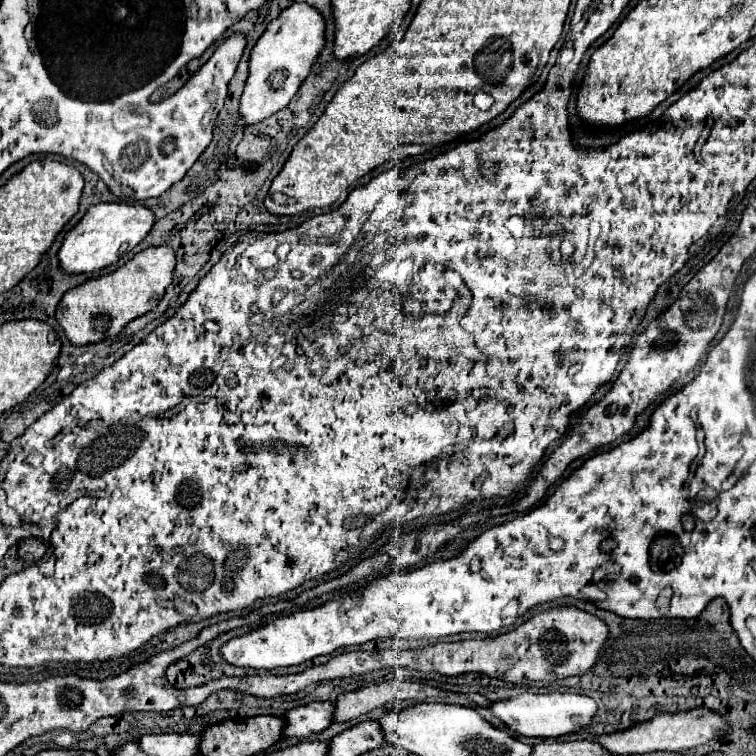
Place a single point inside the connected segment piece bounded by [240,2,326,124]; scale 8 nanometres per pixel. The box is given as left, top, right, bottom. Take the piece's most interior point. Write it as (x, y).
(282, 59)

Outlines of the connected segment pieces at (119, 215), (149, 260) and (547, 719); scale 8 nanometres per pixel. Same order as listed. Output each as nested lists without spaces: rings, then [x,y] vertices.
[[[106,202],[92,206],[86,216],[66,234],[60,248],[60,264],[66,272],[96,272],[104,266],[114,264],[122,254],[130,252],[154,224],[154,214],[142,204],[124,204],[124,202]]]
[[[170,246],[146,248],[138,252],[130,262],[126,262],[122,268],[116,268],[110,274],[90,278],[78,288],[66,292],[66,296],[60,300],[56,308],[56,320],[64,328],[70,342],[76,346],[102,342],[104,338],[116,336],[128,322],[132,322],[138,316],[144,316],[146,312],[158,306],[160,298],[172,282],[174,266],[176,254]]]
[[[548,692],[548,694],[518,694],[512,698],[502,698],[490,702],[492,714],[504,722],[512,732],[520,736],[536,736],[536,738],[560,738],[570,732],[578,732],[580,728],[588,726],[594,712],[596,702],[588,696],[576,692]]]

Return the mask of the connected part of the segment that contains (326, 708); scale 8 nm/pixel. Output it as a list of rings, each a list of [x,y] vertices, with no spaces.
[[[310,702],[298,708],[284,712],[286,728],[282,730],[284,736],[306,738],[310,734],[322,732],[326,726],[332,724],[330,712],[334,710],[332,702]]]

